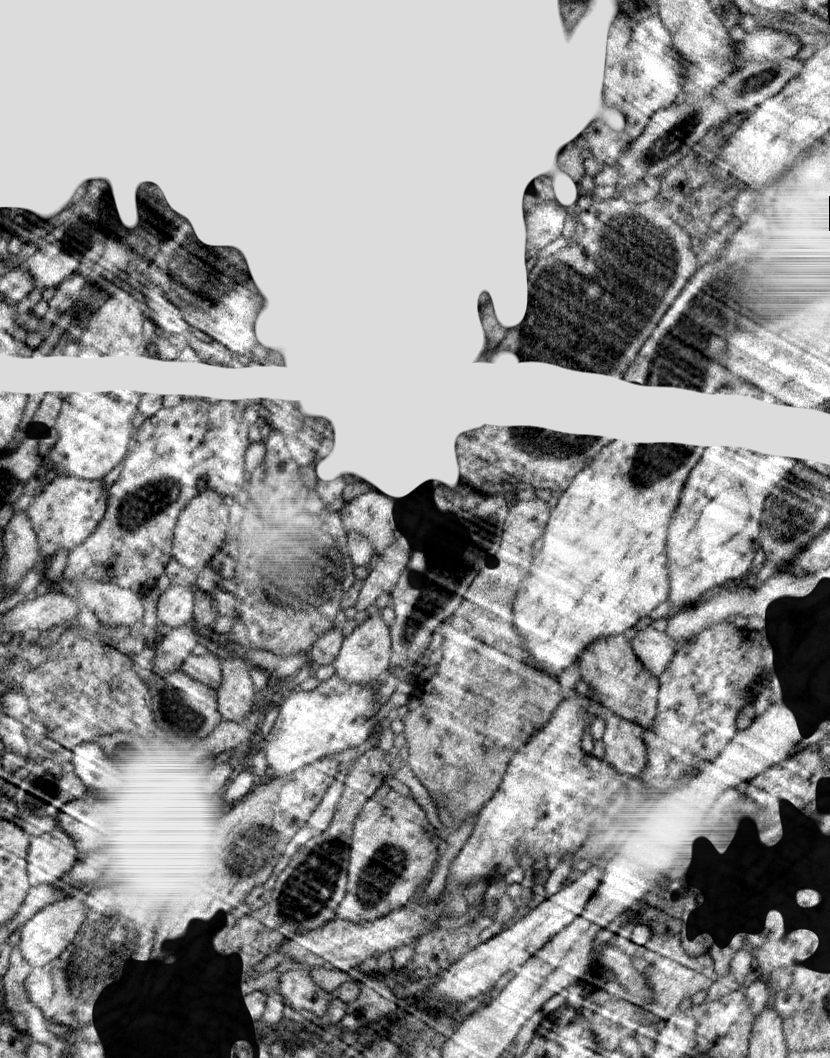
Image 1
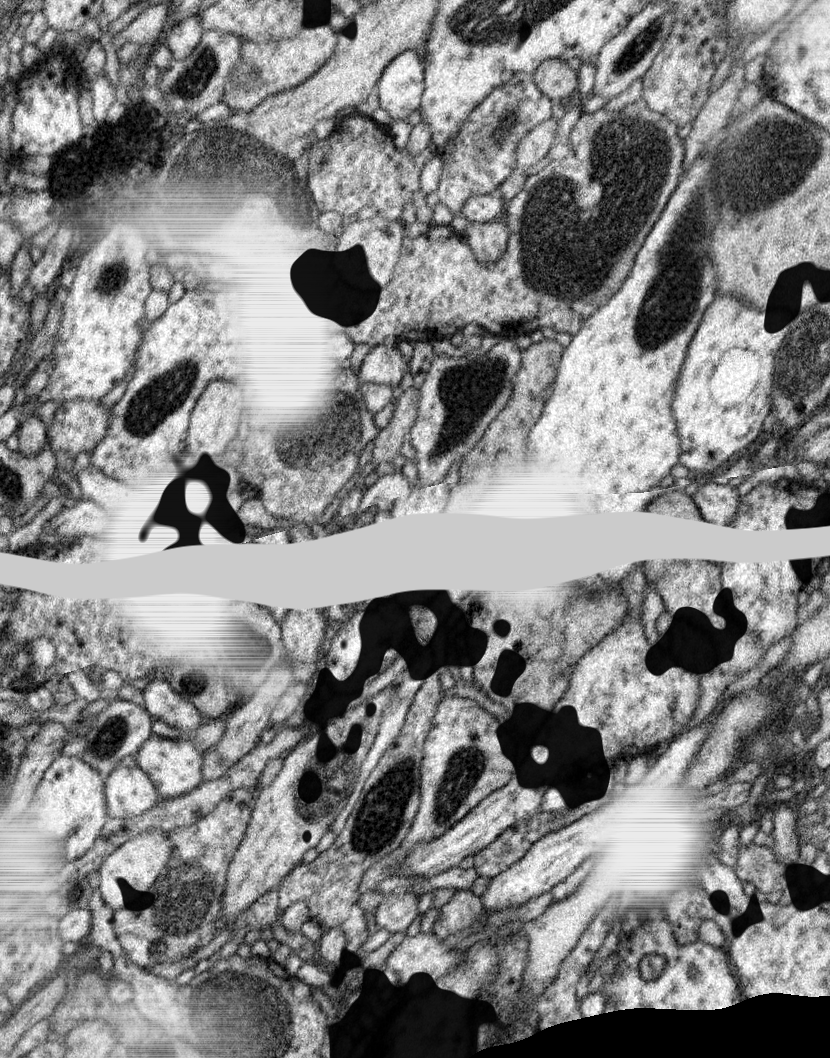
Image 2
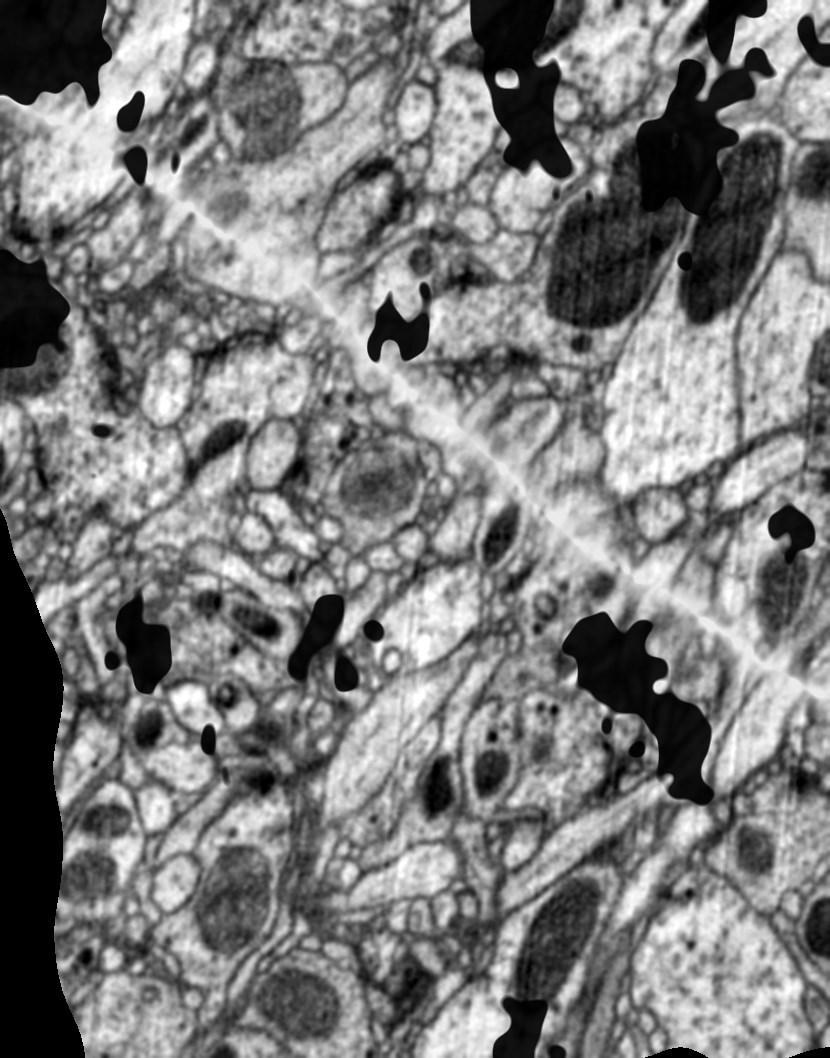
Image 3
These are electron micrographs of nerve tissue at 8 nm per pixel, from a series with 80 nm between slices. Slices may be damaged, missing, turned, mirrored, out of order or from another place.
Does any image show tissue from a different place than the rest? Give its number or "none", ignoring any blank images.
none

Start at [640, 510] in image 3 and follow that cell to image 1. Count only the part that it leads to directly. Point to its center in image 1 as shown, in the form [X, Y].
[626, 690]

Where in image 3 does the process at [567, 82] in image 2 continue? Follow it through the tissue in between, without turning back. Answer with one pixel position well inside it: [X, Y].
[565, 102]

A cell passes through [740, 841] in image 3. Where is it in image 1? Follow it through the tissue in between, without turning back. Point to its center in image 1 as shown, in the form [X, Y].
[615, 1018]

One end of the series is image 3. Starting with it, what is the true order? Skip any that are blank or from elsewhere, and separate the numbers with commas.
3, 1, 2

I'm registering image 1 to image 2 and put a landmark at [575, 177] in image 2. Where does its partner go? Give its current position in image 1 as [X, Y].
[582, 268]

